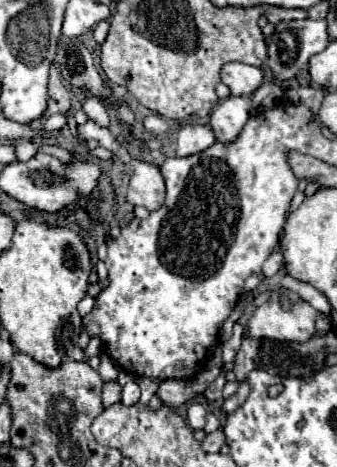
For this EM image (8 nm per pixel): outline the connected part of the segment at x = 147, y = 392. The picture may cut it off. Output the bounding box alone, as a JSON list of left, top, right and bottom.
[136,377,158,403]

